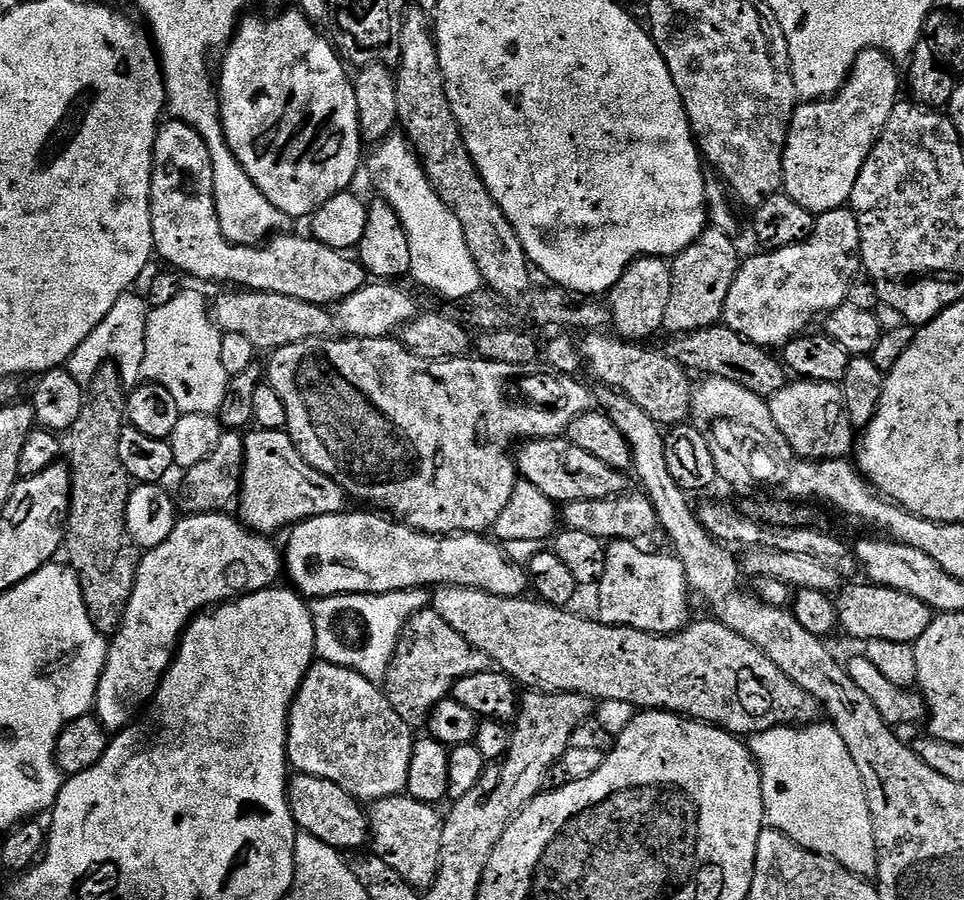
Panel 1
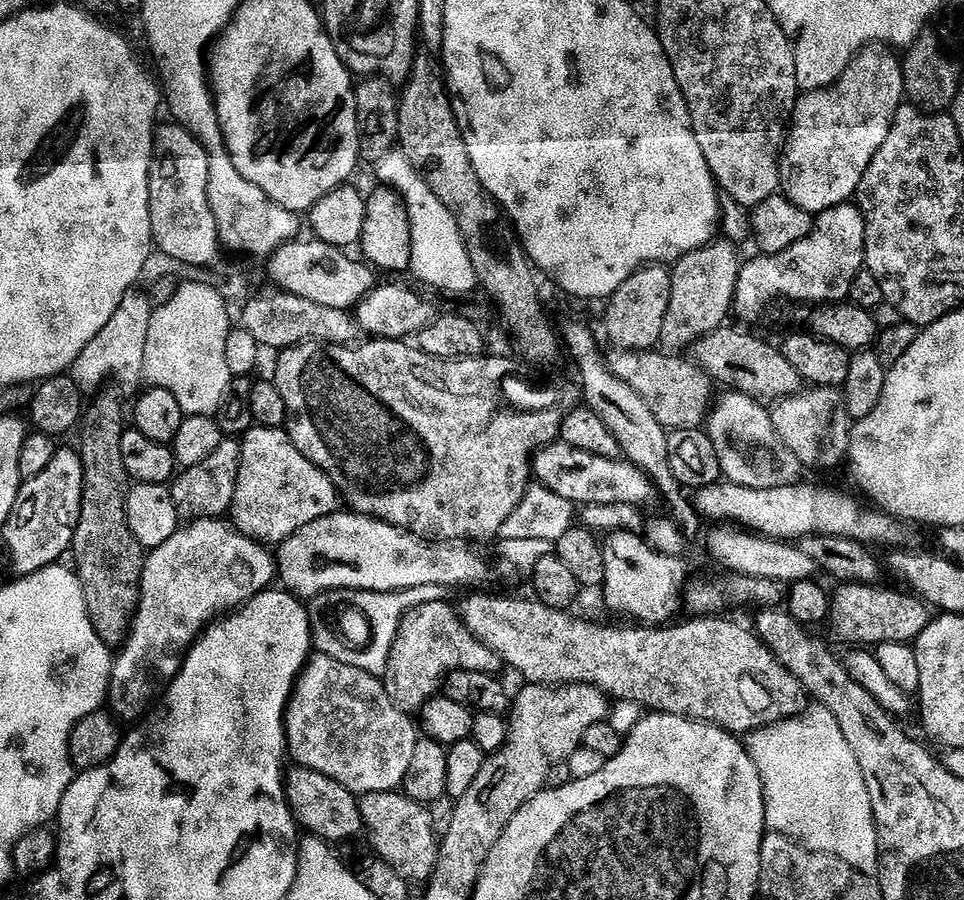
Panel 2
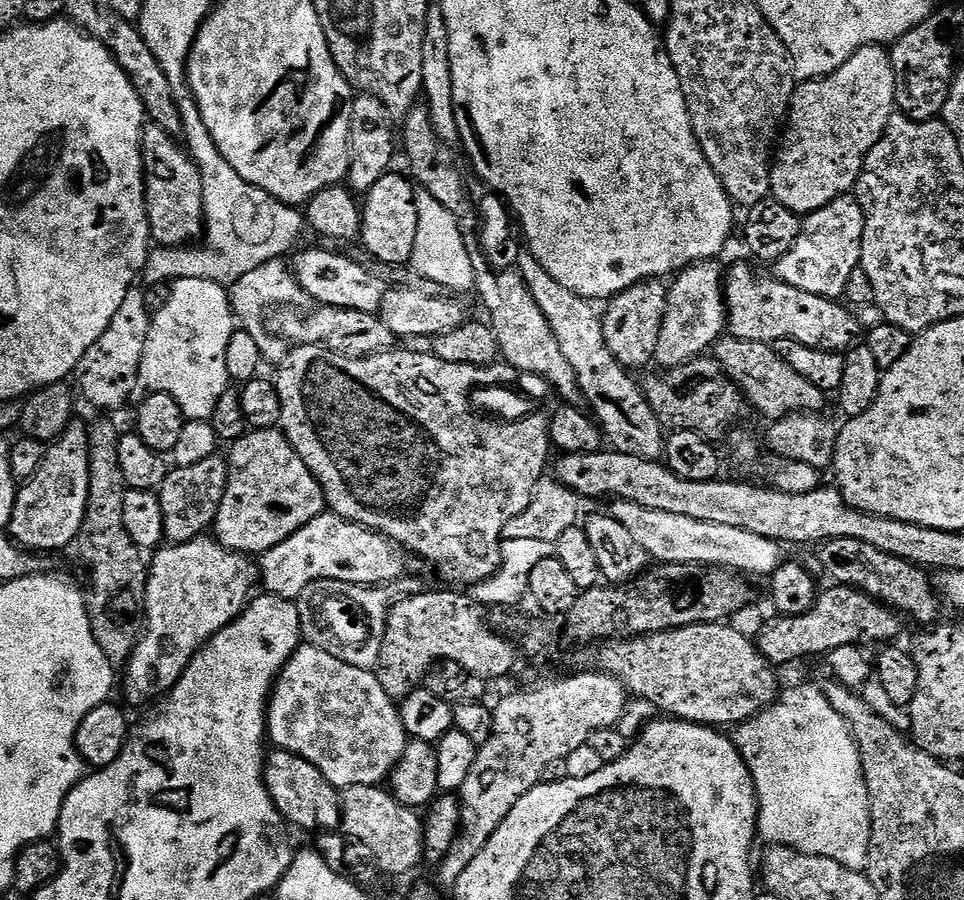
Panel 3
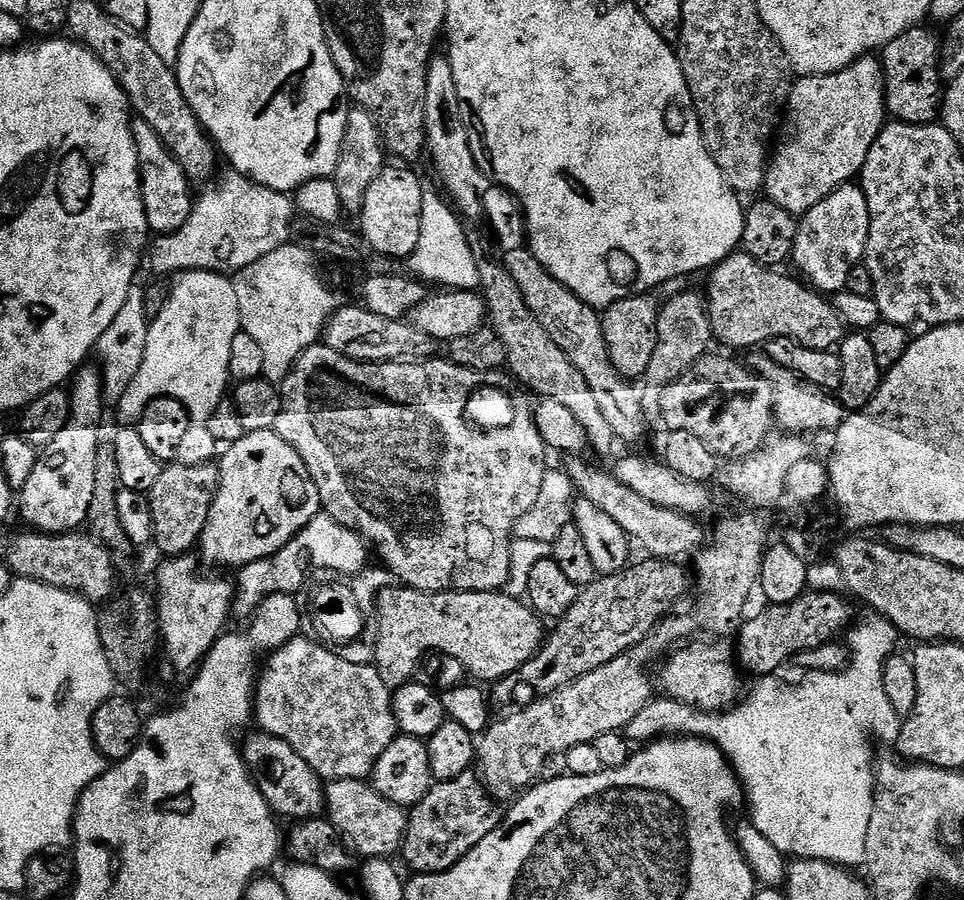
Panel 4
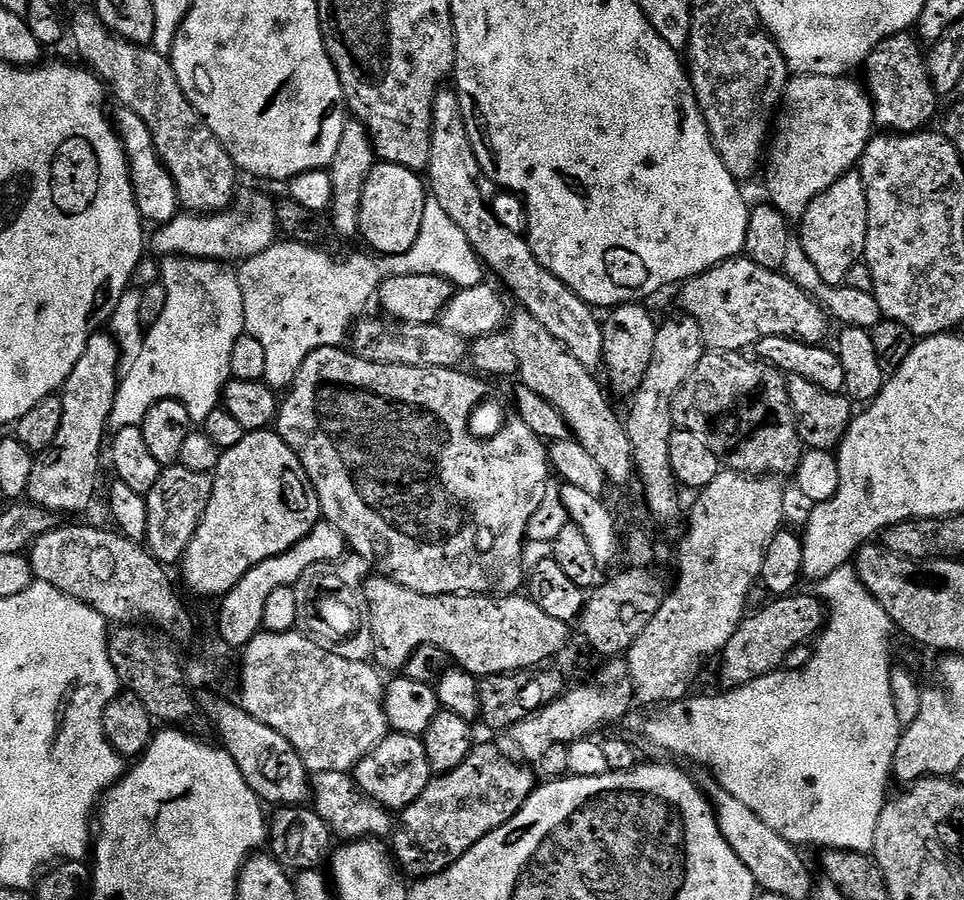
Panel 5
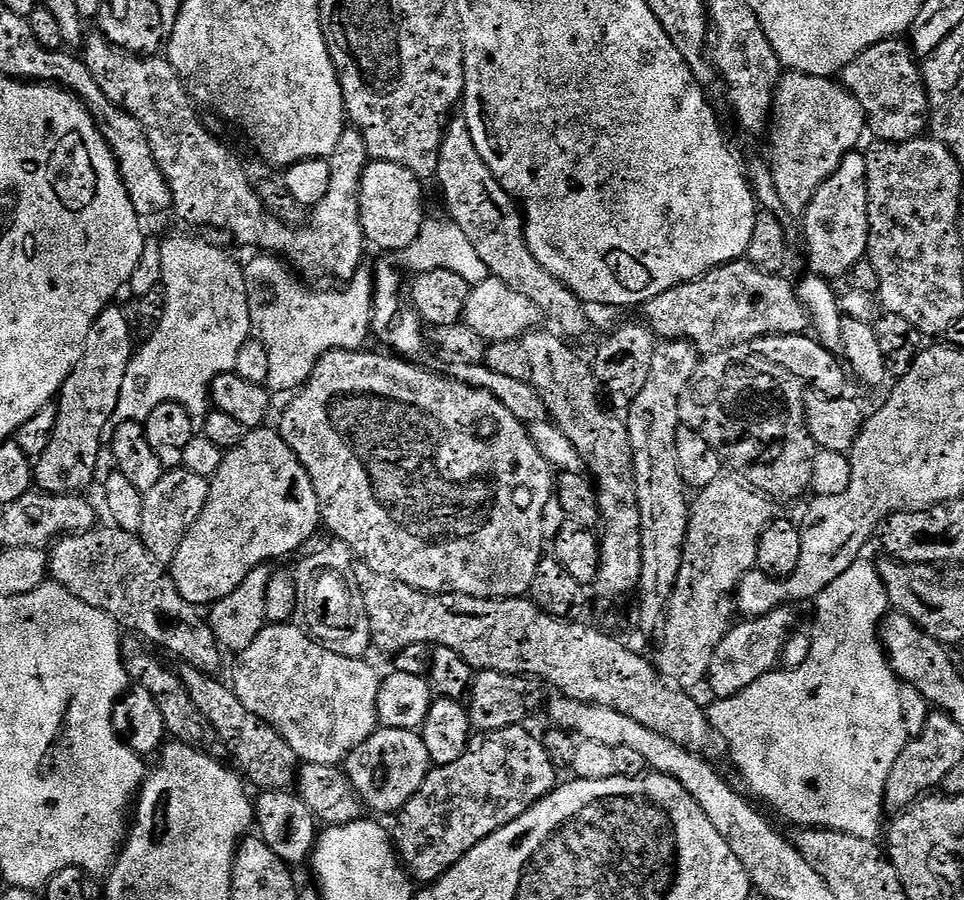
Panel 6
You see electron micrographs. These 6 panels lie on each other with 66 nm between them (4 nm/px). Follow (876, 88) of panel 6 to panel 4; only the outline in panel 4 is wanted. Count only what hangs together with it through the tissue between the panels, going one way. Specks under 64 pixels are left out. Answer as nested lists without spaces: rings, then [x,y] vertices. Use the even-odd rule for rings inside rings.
[[[925,26],[898,34],[882,49],[884,65],[884,107],[893,121],[902,124],[931,124],[941,115],[945,81],[940,76],[941,37]]]

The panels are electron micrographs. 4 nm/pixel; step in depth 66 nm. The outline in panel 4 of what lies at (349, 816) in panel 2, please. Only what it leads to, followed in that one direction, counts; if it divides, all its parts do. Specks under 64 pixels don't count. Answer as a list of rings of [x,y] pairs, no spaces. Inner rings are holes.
[[[256,730],[253,736],[242,740],[241,752],[252,780],[277,817],[289,816],[292,822],[303,822],[325,815],[325,781],[308,765],[306,758],[294,750],[294,746],[282,742],[282,738],[272,736],[269,732]]]

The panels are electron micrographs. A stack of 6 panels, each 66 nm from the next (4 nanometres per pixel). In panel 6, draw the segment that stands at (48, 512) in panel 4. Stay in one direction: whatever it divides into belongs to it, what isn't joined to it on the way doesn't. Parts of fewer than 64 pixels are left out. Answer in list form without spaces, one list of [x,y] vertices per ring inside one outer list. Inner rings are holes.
[[[109,306],[98,314],[94,326],[90,326],[90,334],[86,334],[86,342],[78,362],[72,367],[72,372],[66,382],[60,387],[60,394],[55,401],[56,425],[50,438],[50,446],[34,464],[34,484],[41,492],[50,494],[80,494],[84,487],[96,476],[96,463],[100,460],[100,439],[105,439],[109,431],[108,423],[118,406],[118,394],[122,394],[122,381],[126,379],[126,370],[134,355],[134,333],[129,317],[117,306]]]

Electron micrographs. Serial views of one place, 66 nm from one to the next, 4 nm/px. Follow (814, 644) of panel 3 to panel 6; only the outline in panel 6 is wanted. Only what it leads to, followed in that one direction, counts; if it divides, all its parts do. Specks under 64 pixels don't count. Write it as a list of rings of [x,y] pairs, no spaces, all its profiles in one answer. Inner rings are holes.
[[[785,606],[770,610],[770,614],[744,618],[733,623],[726,638],[718,642],[714,658],[710,658],[706,688],[713,692],[716,700],[725,700],[746,690],[746,686],[758,682],[758,678],[762,678],[777,667],[784,643],[793,632],[797,631],[796,612],[795,607]]]

